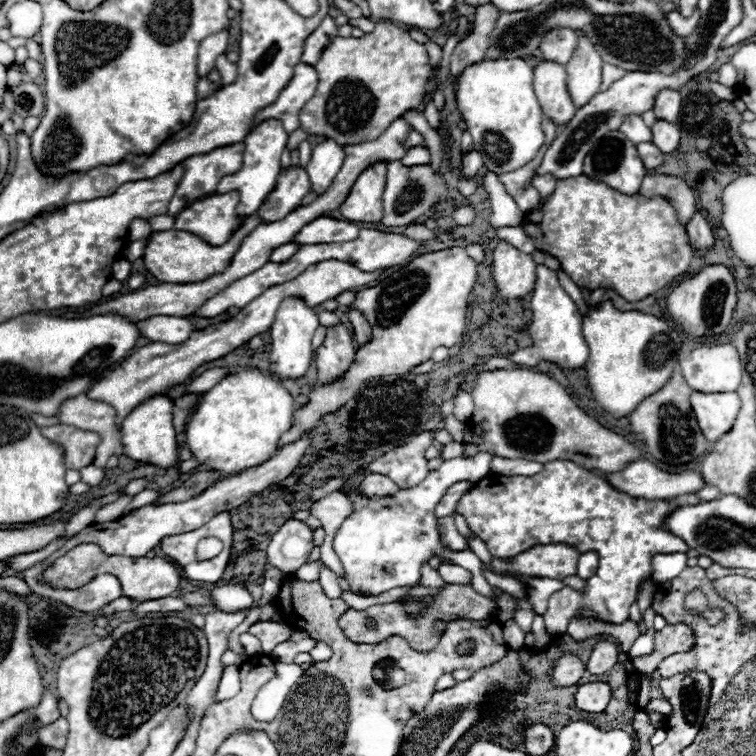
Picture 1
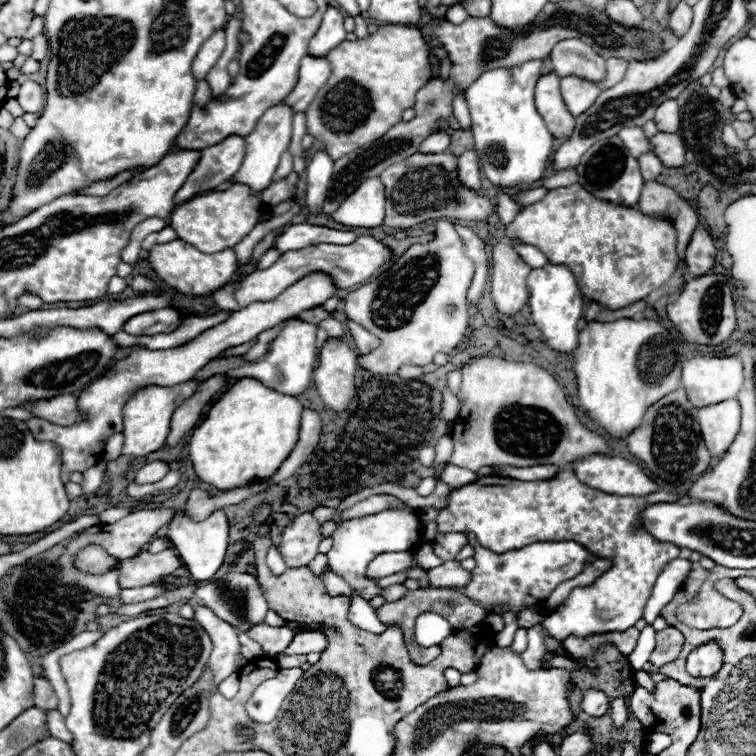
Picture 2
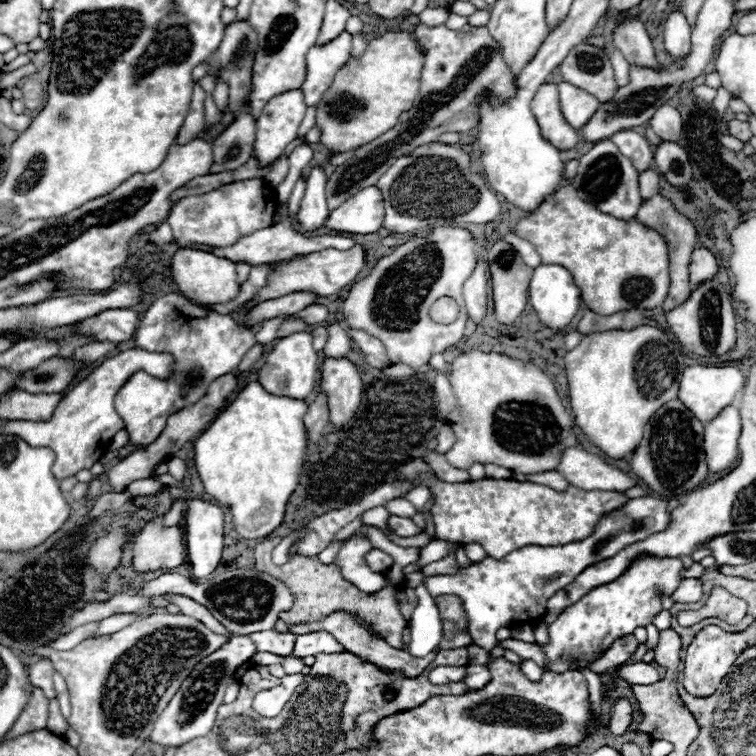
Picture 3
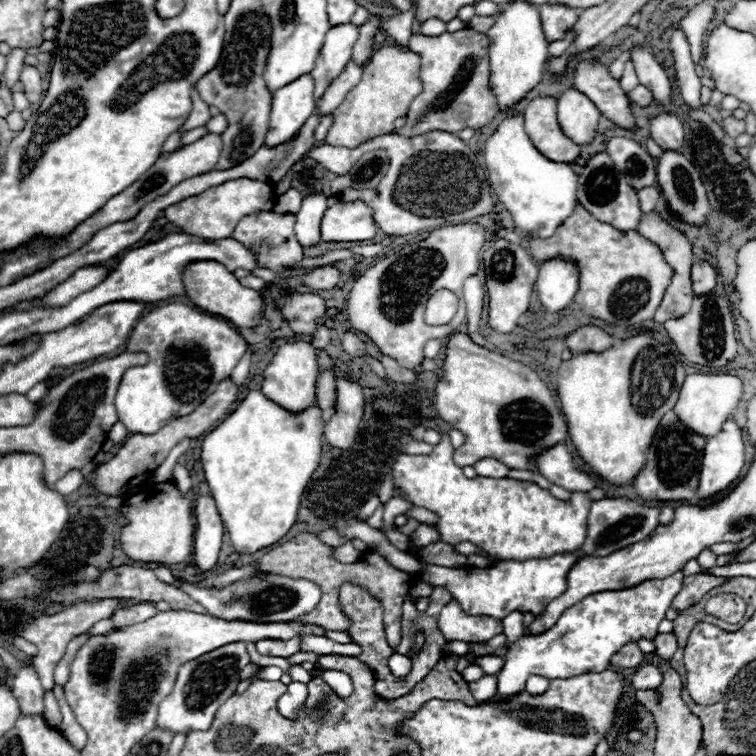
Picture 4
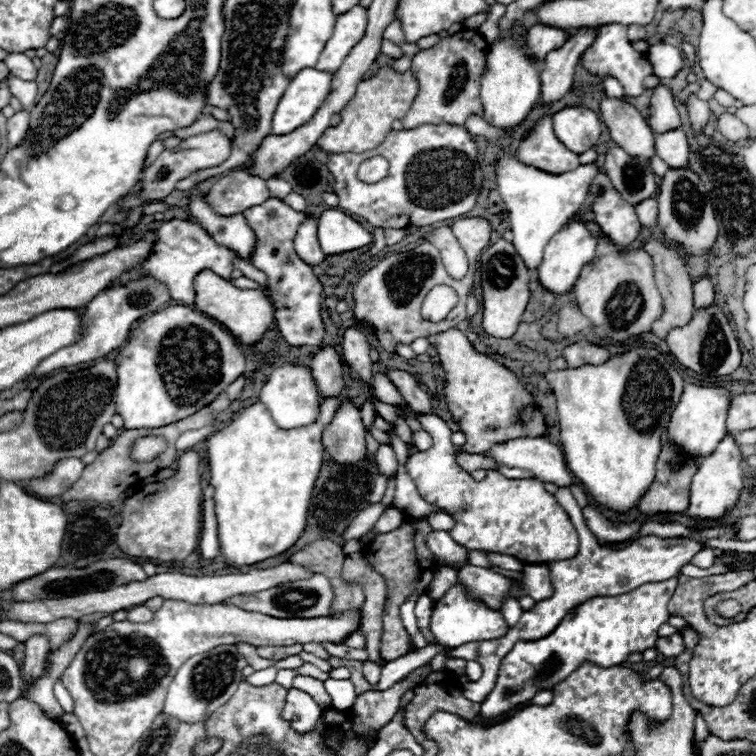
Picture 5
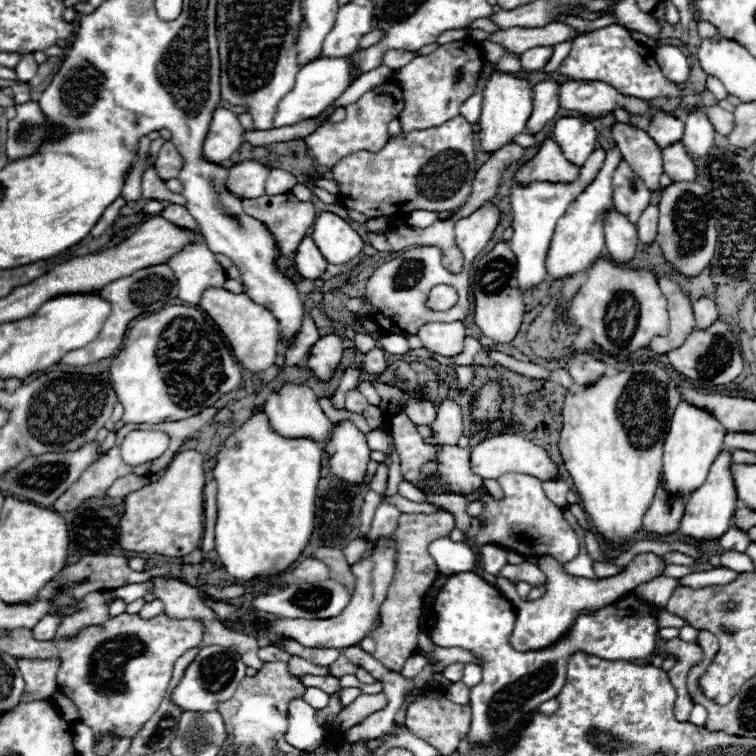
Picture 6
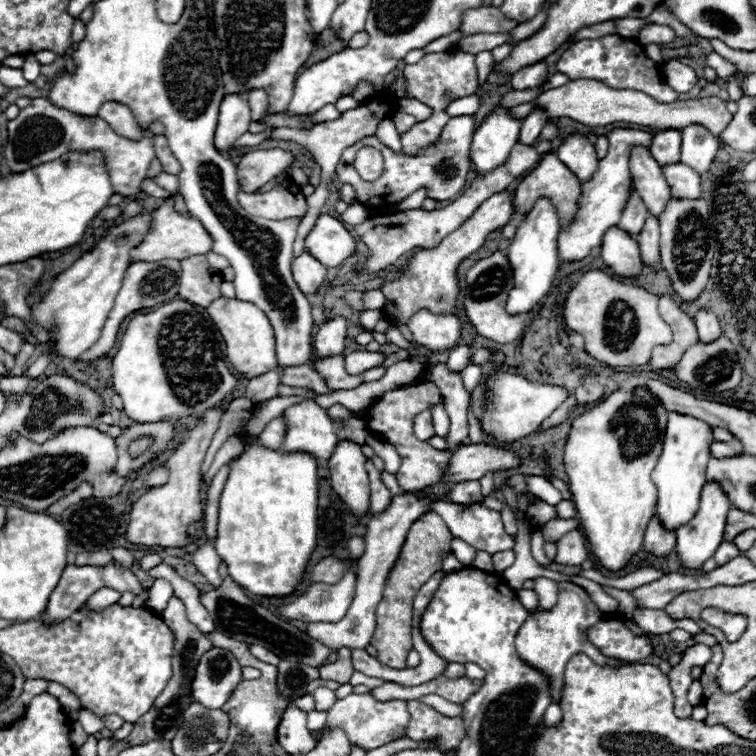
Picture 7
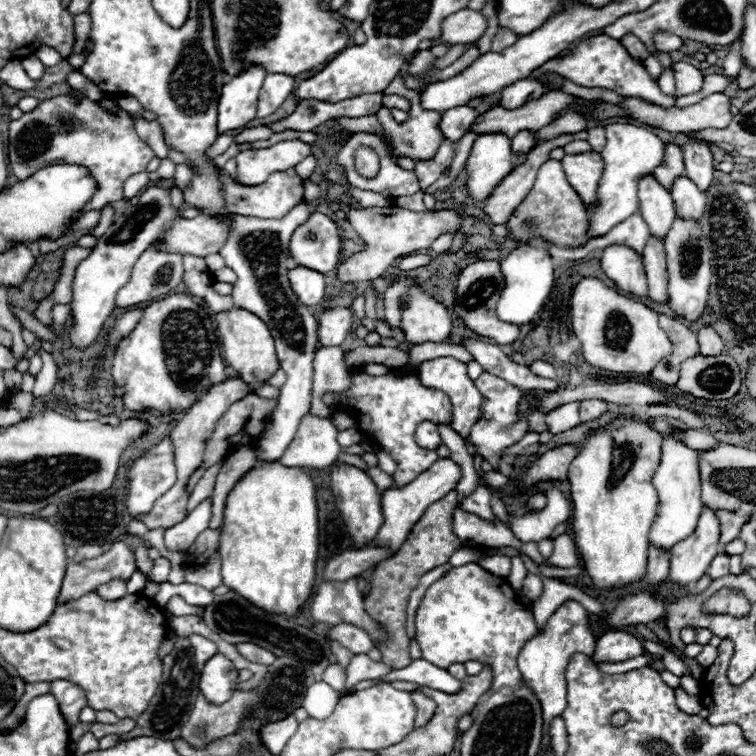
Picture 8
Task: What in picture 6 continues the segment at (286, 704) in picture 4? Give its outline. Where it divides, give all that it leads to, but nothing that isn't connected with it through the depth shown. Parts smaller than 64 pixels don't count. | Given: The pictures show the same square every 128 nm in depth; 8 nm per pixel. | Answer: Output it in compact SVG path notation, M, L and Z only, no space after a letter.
M302 698L288 704L286 742L302 752L314 752L324 742L324 730L316 722L316 710Z

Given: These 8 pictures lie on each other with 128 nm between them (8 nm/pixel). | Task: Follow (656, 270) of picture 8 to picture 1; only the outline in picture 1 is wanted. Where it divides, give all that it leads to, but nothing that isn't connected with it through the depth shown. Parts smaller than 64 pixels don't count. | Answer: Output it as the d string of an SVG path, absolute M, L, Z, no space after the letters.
M642 142L638 146L638 154L640 154L642 162L646 164L646 170L648 172L654 170L654 168L658 168L662 164L662 160L664 160L664 154L652 142Z

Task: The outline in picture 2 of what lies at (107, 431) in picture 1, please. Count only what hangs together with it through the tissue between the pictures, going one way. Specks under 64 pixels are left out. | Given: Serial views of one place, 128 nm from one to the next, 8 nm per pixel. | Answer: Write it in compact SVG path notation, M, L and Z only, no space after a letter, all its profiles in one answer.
M60 394L48 400L34 400L26 402L24 408L38 418L44 418L52 424L74 424L78 422L78 408L76 398L72 394Z

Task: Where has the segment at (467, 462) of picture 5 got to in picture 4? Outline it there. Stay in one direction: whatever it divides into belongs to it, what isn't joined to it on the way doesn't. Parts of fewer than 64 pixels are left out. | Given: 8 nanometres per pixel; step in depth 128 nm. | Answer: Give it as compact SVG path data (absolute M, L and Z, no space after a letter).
M482 458L474 464L474 470L478 472L478 476L490 476L490 478L503 478L511 476L511 469L504 466L502 462L494 460L494 458Z

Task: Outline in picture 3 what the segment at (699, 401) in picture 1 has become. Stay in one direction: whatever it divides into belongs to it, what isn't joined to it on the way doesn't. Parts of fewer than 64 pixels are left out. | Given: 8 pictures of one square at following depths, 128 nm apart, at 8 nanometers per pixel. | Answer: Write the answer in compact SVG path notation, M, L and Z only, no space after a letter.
M728 406L714 418L714 422L704 424L704 454L708 472L726 472L734 466L738 458L738 438L742 432L738 406Z

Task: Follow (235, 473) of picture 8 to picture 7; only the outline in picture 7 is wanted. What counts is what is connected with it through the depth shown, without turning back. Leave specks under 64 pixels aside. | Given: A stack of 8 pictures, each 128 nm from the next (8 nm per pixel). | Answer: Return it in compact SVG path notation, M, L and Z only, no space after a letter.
M222 466L220 472L214 476L208 492L206 492L206 500L204 500L204 534L208 538L216 538L216 528L218 528L218 504L220 504L220 494L222 494L222 488L226 484L226 478L228 478L228 472L230 472L230 466Z

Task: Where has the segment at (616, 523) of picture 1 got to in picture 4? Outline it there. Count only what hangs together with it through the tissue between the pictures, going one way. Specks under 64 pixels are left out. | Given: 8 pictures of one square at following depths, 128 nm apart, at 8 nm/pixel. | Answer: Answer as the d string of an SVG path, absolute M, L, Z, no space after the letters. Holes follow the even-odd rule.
M440 432L440 434L442 434L442 442L438 442L428 456L398 456L392 466L392 474L396 488L402 488L402 492L416 506L424 506L440 516L436 528L440 530L442 540L446 544L454 546L460 542L472 542L482 550L490 552L492 556L508 558L508 560L550 558L558 552L574 552L578 550L578 546L584 544L586 518L592 504L592 500L584 492L574 492L568 502L562 502L534 482L512 480L512 478L484 478L484 476L466 478L462 468L456 466L452 460L452 450L450 450L452 444L448 432ZM678 570L670 578L646 580L634 588L590 594L578 604L570 606L560 620L538 636L524 636L512 644L504 658L504 668L498 672L496 698L510 698L526 688L528 676L570 678L584 672L602 672L610 666L610 658L626 644L640 638L654 640L658 624L664 620L672 598L680 592L684 574Z

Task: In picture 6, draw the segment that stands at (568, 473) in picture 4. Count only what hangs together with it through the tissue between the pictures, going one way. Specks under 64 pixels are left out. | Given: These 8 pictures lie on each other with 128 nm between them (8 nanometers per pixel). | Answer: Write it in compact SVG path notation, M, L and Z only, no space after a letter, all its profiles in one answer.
M512 434L494 436L494 438L480 442L474 448L470 448L470 466L472 466L472 472L484 480L496 480L506 472L530 474L530 476L536 476L540 480L554 480L558 476L556 466L552 464L546 450L542 450L540 446L536 446L534 442L530 442L522 436L512 436Z

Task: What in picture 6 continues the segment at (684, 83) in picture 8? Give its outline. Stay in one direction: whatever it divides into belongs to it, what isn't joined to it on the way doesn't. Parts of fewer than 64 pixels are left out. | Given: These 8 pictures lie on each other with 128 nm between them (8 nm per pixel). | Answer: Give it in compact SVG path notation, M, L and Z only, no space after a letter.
M660 46L656 48L654 58L658 60L660 70L666 74L666 78L674 84L684 84L690 76L690 66L686 62L686 56L676 46Z

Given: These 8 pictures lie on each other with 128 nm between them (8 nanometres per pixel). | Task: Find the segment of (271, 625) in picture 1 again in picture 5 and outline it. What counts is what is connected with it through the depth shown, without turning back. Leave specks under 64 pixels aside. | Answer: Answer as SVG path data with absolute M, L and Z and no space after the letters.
M294 644L294 646L260 646L258 654L262 658L270 658L270 660L282 660L288 656L296 656L302 652L302 644Z

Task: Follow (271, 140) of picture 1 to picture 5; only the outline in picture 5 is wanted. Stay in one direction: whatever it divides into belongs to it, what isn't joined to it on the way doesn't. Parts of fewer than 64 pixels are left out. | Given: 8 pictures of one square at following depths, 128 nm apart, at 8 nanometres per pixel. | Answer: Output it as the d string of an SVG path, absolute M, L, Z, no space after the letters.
M316 68L300 70L276 106L272 134L290 134L306 124L330 94L332 78L334 72L322 72Z

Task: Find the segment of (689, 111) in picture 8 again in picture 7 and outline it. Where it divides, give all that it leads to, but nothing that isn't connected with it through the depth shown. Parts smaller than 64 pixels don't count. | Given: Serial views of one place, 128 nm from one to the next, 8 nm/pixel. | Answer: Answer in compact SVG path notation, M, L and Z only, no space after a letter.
M570 80L568 84L560 86L560 88L552 88L542 92L536 100L526 102L526 104L518 104L512 106L508 112L512 118L524 120L534 106L540 106L546 110L546 116L558 118L558 116L568 116L576 122L582 122L586 126L606 126L612 122L630 122L630 124L642 124L642 126L650 126L656 130L684 130L690 124L700 124L706 130L710 130L714 136L720 134L720 130L724 130L728 126L728 122L732 120L732 114L726 110L726 102L716 98L716 96L708 96L708 98L696 98L696 100L678 100L672 104L660 104L654 98L650 98L648 94L636 92L636 90L614 90L608 86L602 86L602 82L596 80Z

